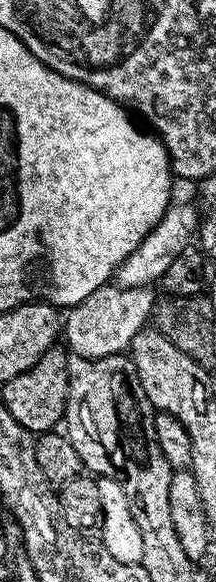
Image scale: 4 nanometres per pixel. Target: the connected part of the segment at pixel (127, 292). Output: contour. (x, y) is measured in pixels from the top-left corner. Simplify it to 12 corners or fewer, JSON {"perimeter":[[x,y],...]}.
{"perimeter":[[105,285],[67,312],[69,352],[127,352],[152,317],[148,287]]}

